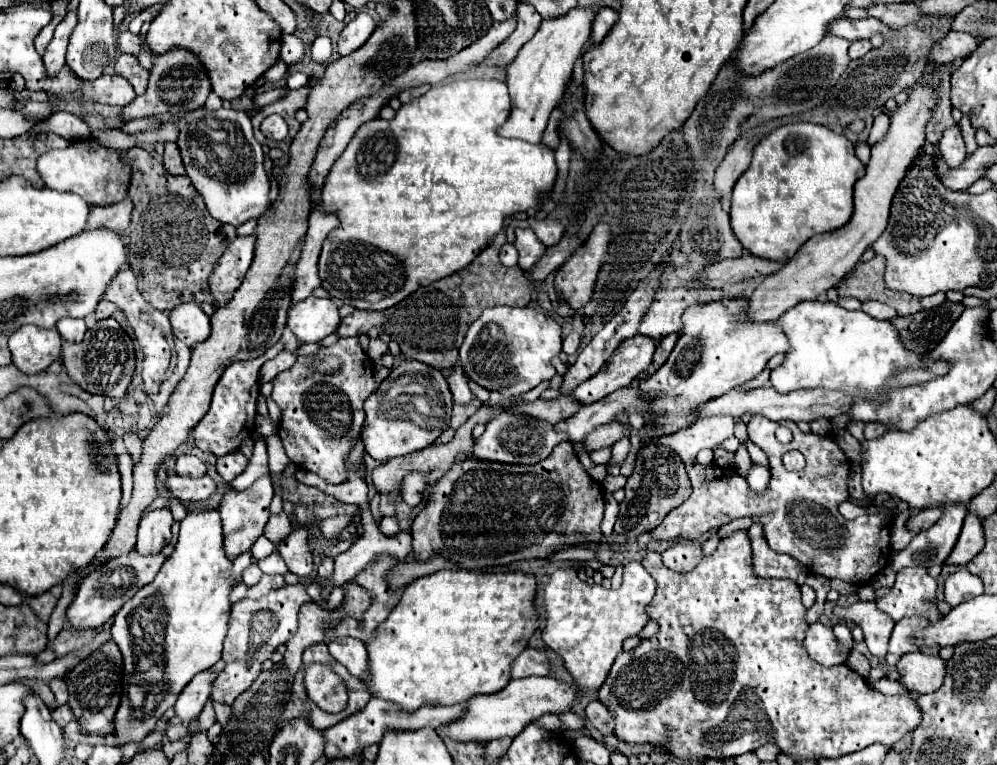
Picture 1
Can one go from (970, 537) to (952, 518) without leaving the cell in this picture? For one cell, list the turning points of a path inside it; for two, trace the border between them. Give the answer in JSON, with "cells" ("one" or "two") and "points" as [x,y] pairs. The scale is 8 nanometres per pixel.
{"cells":"two","points":[[946,563],[946,559],[953,551],[959,539],[968,513]]}

